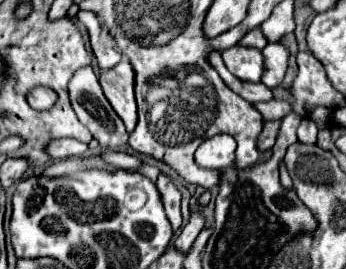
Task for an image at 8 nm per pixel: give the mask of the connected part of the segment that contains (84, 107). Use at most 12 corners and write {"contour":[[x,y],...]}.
{"contour":[[92,67],[76,71],[68,93],[100,147],[128,141]]}

